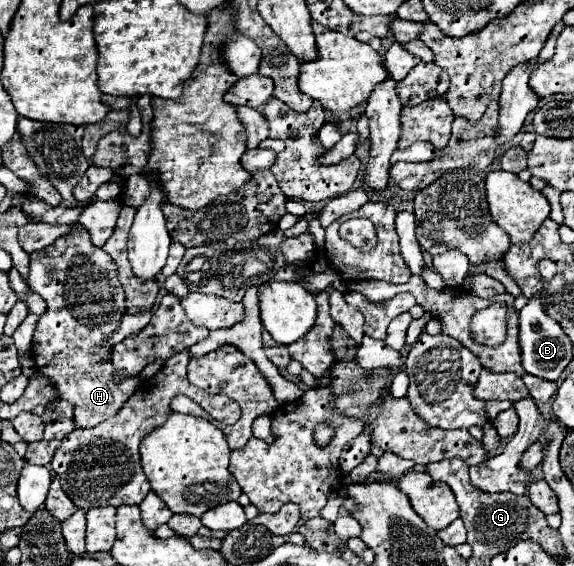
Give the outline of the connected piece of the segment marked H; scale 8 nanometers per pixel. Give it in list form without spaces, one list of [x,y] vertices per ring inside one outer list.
[[[85,228],[61,236],[55,244],[31,252],[27,282],[47,304],[65,304],[63,308],[47,308],[39,316],[33,334],[33,358],[39,374],[55,386],[61,400],[75,406],[75,426],[97,426],[115,416],[127,398],[137,390],[139,378],[115,378],[113,362],[109,360],[111,346],[103,342],[117,330],[125,306],[125,292],[117,280],[117,266],[111,256],[91,244]]]

